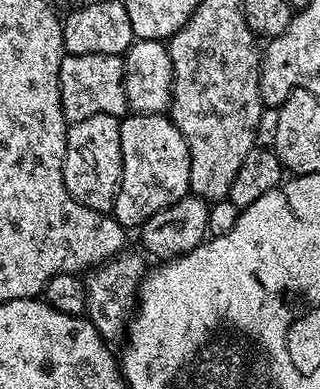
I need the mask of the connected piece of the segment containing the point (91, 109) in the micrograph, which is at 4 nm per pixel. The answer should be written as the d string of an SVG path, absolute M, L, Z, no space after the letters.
M67 54L62 59L58 83L62 99L62 115L69 123L90 119L90 115L123 118L129 112L124 90L123 56Z

